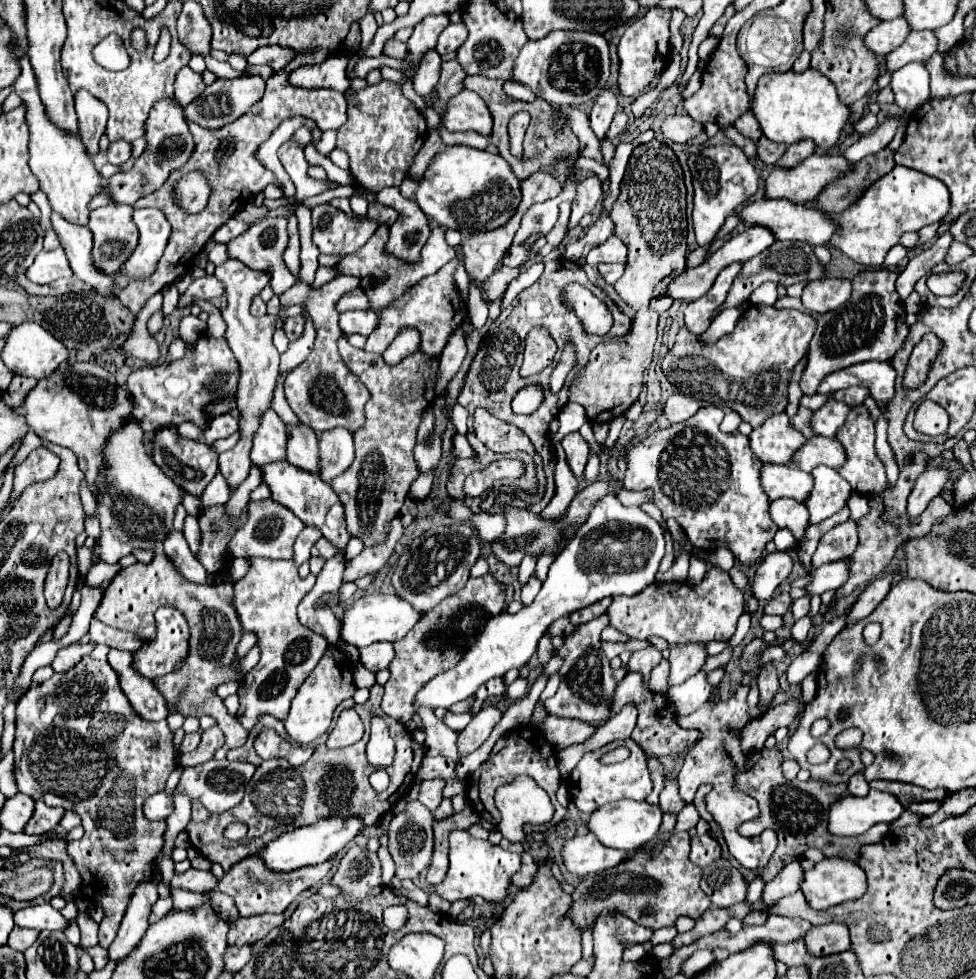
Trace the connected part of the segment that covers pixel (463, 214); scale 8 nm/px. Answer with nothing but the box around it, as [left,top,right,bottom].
[415,145,521,233]

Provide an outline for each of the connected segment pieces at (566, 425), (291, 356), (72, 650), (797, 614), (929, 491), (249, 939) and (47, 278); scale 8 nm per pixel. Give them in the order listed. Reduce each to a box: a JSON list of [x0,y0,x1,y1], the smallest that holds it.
[[551,403,587,443],[279,319,315,371],[51,643,95,667],[791,595,811,619],[907,465,951,519],[227,913,285,945],[25,247,73,285]]

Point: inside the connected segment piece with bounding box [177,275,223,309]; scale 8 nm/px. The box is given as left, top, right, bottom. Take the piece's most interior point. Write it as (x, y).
(205, 288)

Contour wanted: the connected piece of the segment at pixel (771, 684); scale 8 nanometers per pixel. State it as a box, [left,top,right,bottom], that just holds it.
[757,663,779,707]

